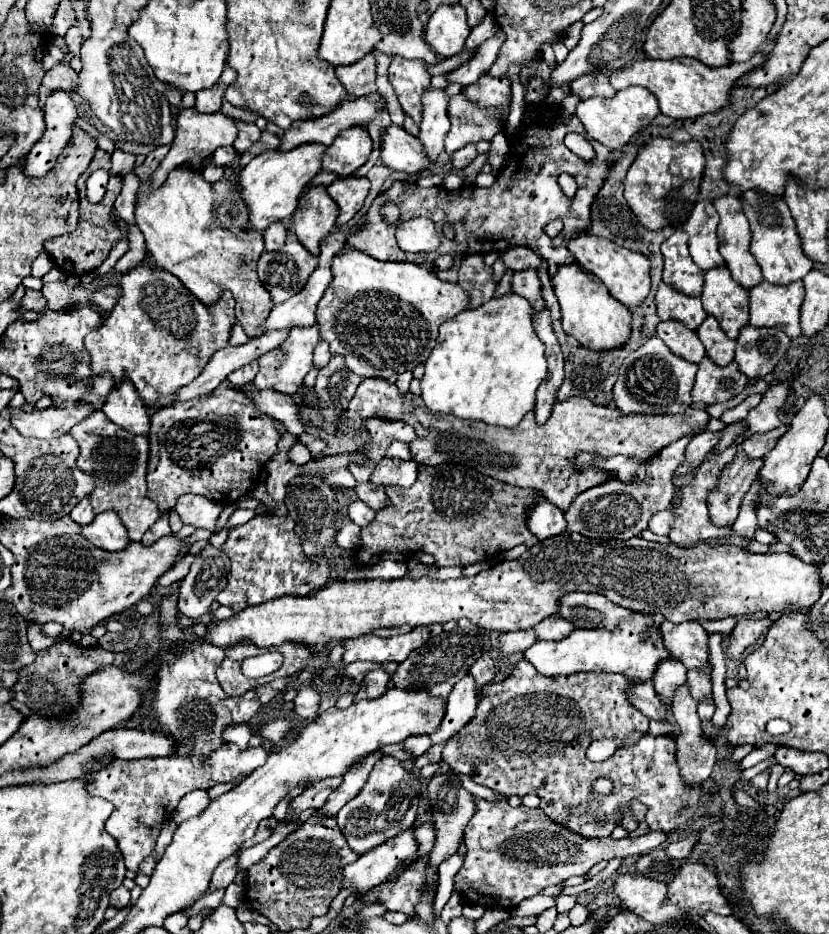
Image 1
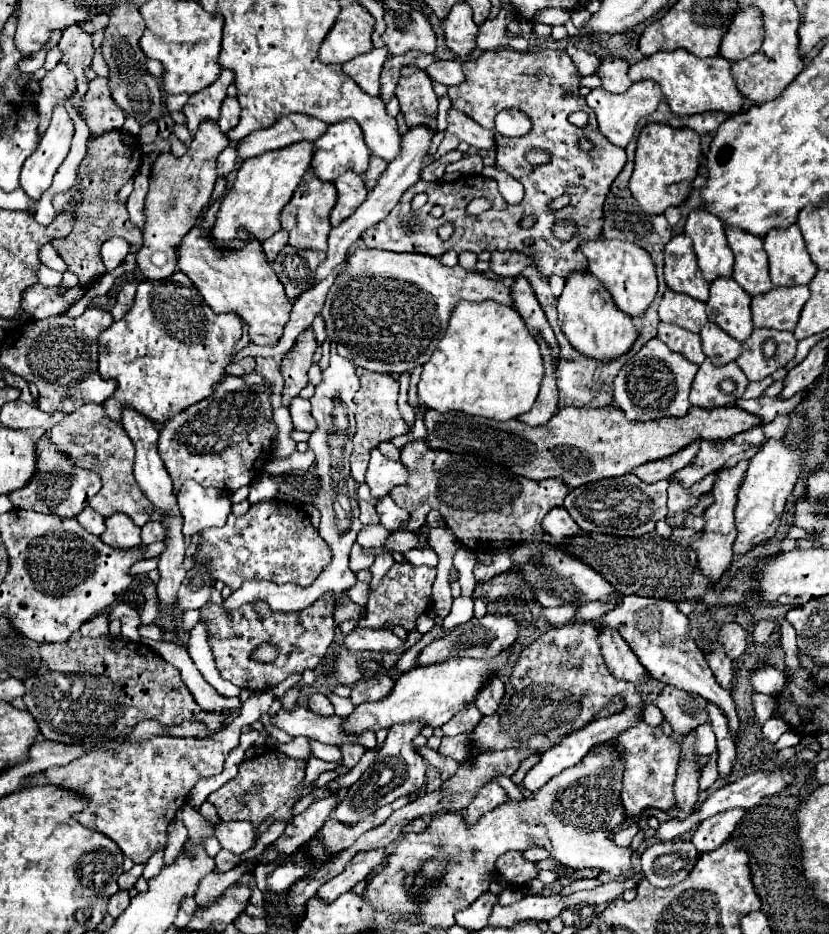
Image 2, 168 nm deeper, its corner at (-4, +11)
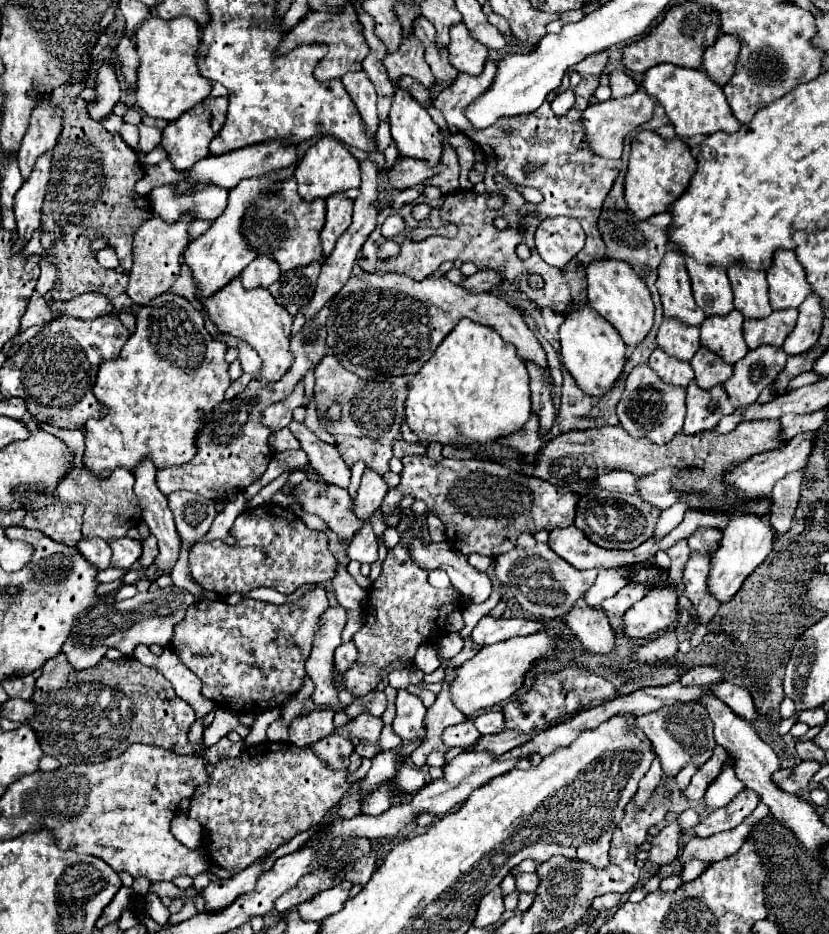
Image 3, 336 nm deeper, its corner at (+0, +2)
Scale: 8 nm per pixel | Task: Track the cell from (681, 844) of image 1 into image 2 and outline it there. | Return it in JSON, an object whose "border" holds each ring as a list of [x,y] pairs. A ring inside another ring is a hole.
{"border":[[[728,809],[704,819],[692,835],[692,843],[698,849],[698,853],[702,855],[718,849],[730,837],[730,833],[734,831],[736,823],[742,819],[744,813],[744,809]]]}

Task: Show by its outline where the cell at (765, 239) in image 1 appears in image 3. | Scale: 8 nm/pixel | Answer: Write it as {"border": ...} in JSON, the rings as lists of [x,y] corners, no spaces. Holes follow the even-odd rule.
{"border":[[[780,248],[772,258],[772,266],[768,270],[768,286],[770,286],[770,304],[774,310],[798,308],[804,298],[812,292],[806,280],[806,272],[796,260],[794,250]]]}

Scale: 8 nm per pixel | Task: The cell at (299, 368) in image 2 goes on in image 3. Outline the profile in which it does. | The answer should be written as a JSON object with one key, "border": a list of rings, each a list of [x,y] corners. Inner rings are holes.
{"border":[[[298,382],[296,390],[292,390],[292,394],[290,394],[286,400],[268,406],[268,408],[262,412],[262,422],[264,422],[272,432],[276,432],[276,430],[280,430],[280,428],[284,428],[284,426],[290,424],[290,420],[292,420],[292,410],[298,408],[298,406],[302,406],[302,404],[304,404],[304,388],[302,388],[302,382]]]}

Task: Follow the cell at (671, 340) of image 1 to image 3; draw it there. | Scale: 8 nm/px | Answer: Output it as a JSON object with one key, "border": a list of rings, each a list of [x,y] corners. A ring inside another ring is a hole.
{"border":[[[660,348],[652,352],[648,362],[664,382],[670,382],[676,386],[688,386],[692,382],[692,364],[680,362],[678,358],[668,358],[668,354],[664,354],[664,350]]]}

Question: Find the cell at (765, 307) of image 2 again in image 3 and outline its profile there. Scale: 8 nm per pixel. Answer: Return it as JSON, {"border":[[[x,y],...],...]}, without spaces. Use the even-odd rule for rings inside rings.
{"border":[[[796,308],[776,310],[766,318],[744,320],[744,340],[748,348],[758,348],[762,344],[782,346],[786,336],[794,330],[798,320]]]}

